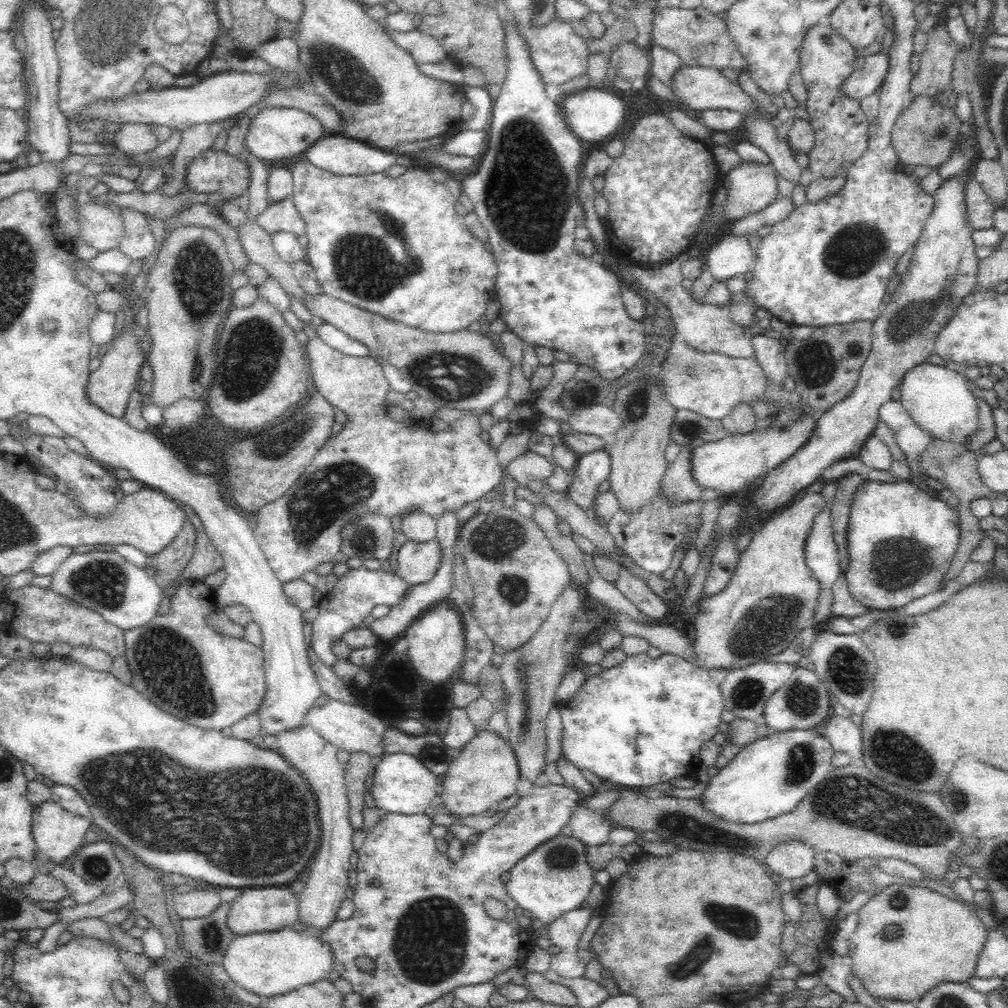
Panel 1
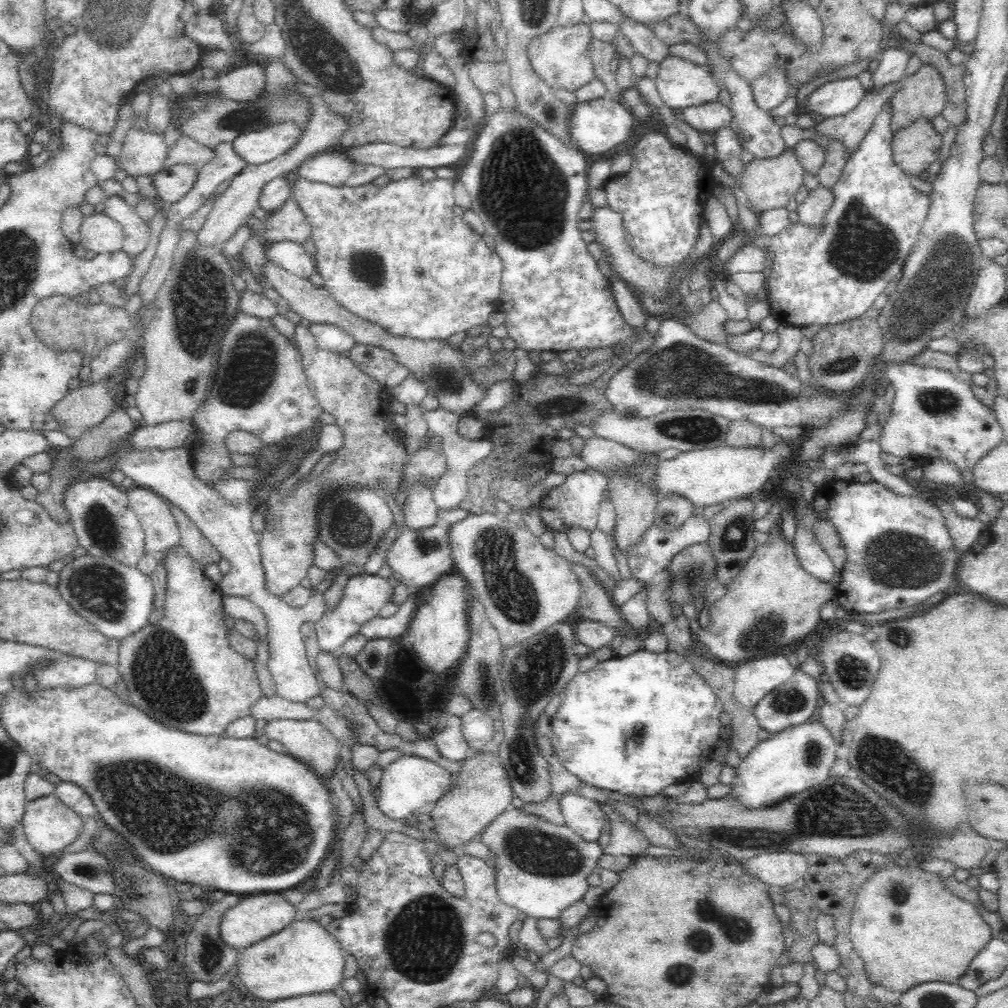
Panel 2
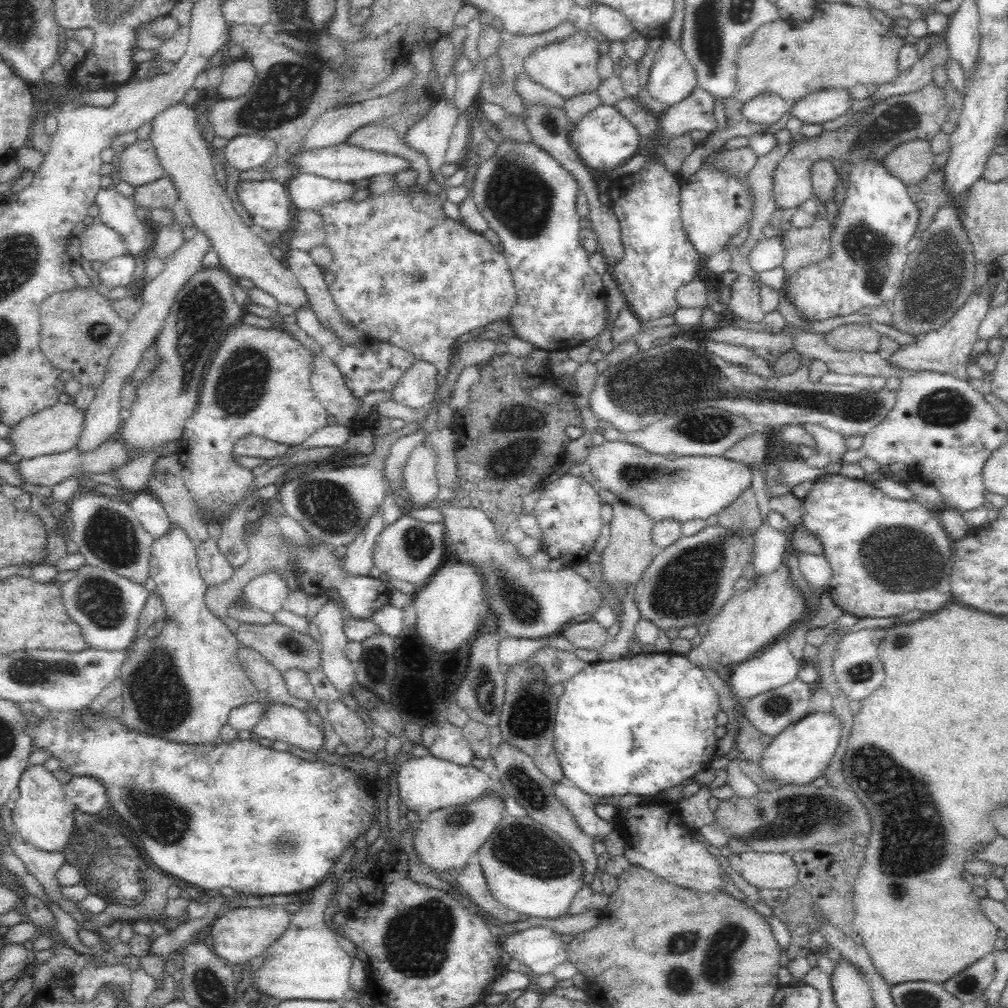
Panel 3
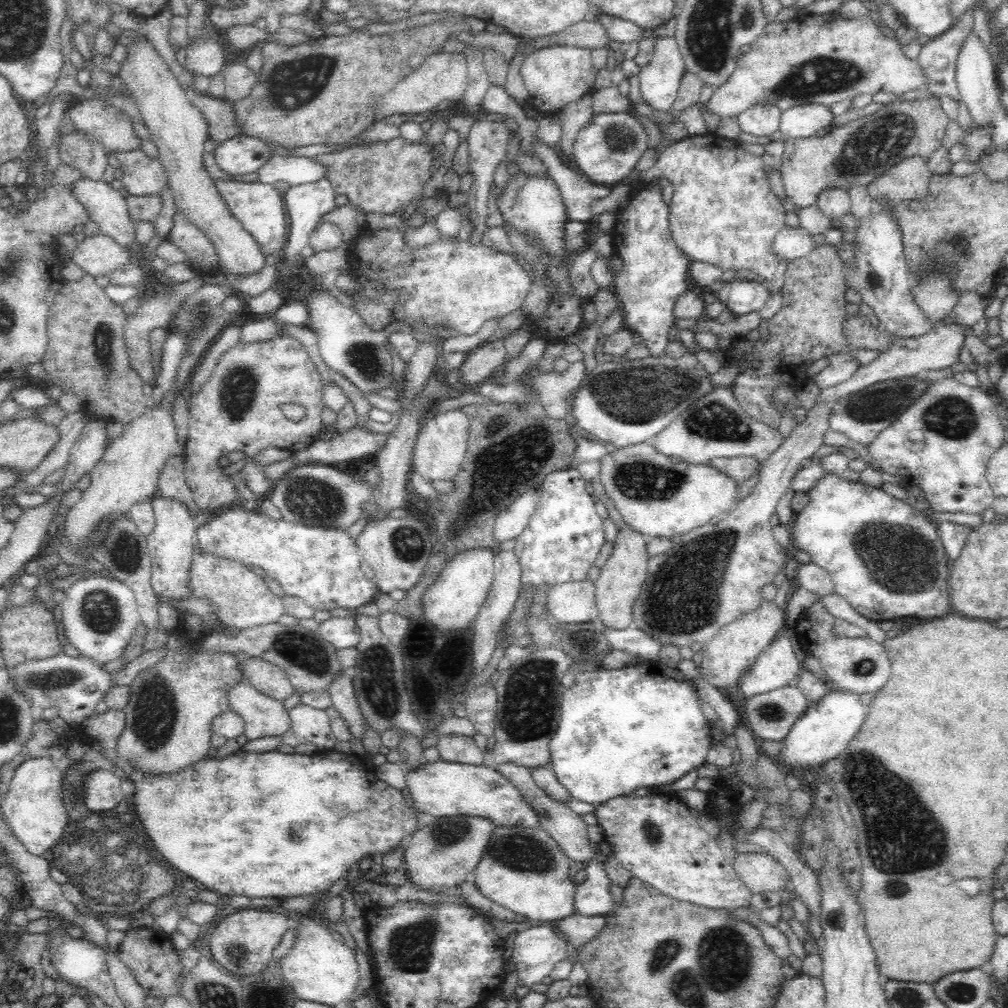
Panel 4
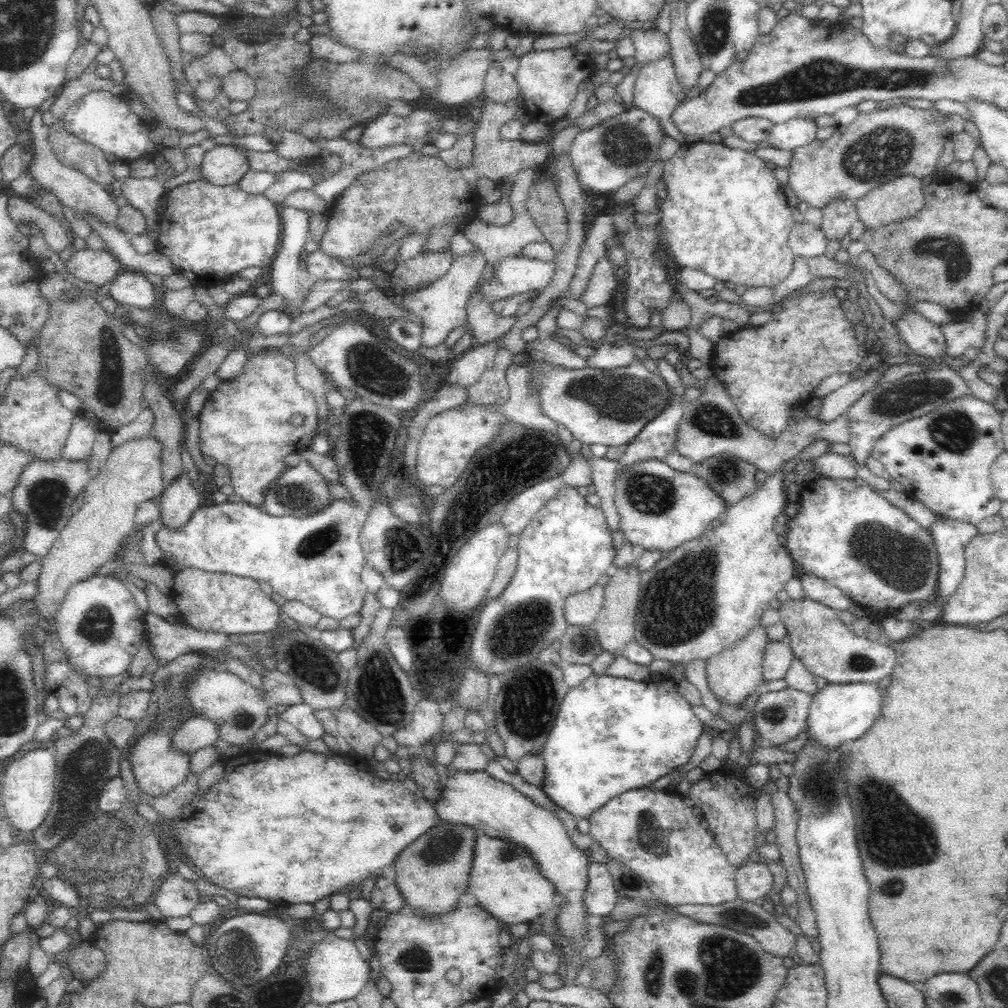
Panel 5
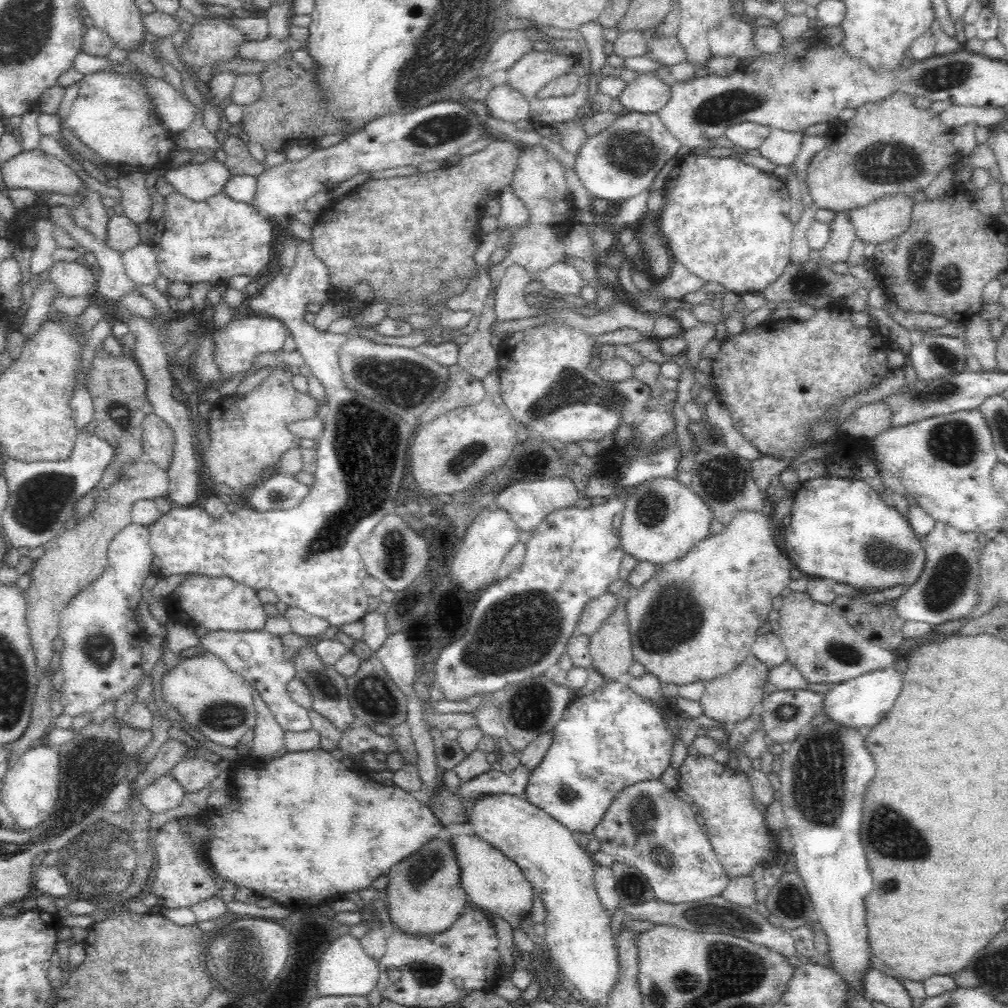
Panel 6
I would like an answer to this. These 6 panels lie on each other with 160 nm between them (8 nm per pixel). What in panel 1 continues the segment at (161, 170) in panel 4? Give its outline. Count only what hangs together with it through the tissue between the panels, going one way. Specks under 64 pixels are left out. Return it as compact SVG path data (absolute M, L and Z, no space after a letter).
M123 123L121 127L111 137L111 142L125 155L146 155L149 156L160 146L160 140L150 130L149 124L142 123Z

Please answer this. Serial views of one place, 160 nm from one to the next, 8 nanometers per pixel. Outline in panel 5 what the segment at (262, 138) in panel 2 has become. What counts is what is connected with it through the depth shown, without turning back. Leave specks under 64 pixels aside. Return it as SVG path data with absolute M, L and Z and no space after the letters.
M221 144L213 150L208 150L199 166L201 179L214 186L233 185L240 180L248 167L248 159L232 145Z

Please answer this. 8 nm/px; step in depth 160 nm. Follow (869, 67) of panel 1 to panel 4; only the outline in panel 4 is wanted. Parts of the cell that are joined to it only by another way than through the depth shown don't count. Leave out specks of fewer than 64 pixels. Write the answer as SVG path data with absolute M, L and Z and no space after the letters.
M817 104L795 106L781 114L777 130L784 141L810 138L821 128L827 128L832 120L830 107Z

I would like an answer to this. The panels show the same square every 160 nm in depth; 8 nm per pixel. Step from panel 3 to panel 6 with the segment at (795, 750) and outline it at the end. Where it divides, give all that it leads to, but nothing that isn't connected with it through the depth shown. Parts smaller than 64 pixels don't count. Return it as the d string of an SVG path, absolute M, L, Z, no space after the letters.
M886 666L880 670L865 672L856 678L833 683L832 688L824 695L823 710L838 724L853 726L867 731L878 724L894 706L897 696L903 687L902 673L893 666Z

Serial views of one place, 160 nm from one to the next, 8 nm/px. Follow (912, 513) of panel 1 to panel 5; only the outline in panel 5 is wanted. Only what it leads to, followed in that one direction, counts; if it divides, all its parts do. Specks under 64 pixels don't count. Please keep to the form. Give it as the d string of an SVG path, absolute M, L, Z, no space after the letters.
M818 475L802 484L799 498L798 512L794 517L785 519L787 532L783 543L804 573L812 573L835 584L863 608L883 608L882 616L906 606L906 602L924 604L934 596L938 582L938 553L930 530L920 527L863 479L857 476L854 480L840 480Z

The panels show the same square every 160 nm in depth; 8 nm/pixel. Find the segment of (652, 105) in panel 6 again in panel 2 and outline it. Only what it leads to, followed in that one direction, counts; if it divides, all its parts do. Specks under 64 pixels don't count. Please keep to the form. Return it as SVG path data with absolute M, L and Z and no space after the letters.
M670 54L659 62L655 85L659 96L671 109L716 101L720 92L706 67Z

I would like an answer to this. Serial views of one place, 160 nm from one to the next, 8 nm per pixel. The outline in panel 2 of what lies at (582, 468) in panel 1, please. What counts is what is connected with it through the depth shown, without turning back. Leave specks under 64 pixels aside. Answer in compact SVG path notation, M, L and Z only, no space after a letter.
M586 470L570 474L564 484L552 488L539 502L538 513L546 529L566 532L568 529L586 529L592 532L597 528L599 506L605 499L608 478L598 471Z

